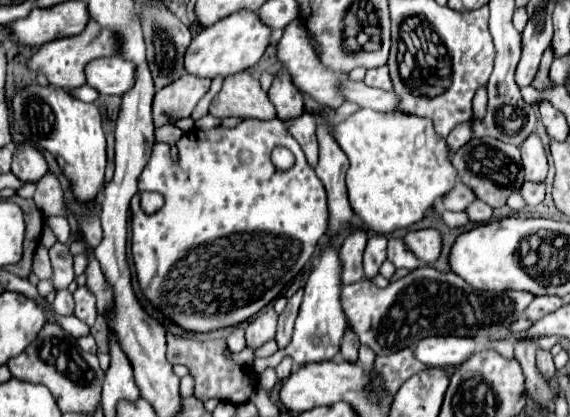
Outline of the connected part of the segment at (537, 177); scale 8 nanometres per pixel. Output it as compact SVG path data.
M531 132L529 138L521 144L521 156L523 156L523 168L525 168L525 180L543 182L549 170L547 154L543 148L543 142L537 132Z

